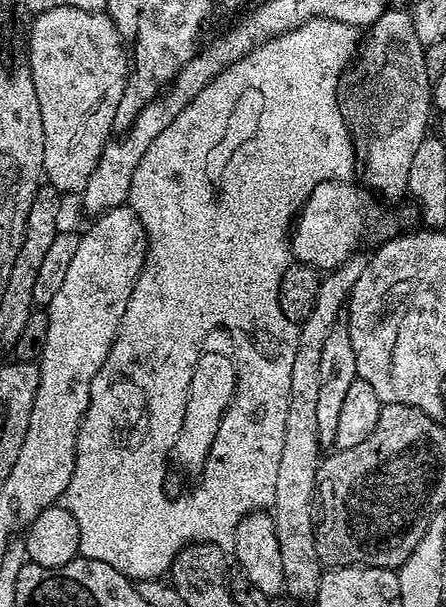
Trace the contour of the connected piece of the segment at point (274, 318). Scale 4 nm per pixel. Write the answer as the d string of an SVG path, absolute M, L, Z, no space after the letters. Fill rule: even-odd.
M312 17L307 23L255 47L243 59L231 63L231 67L224 69L211 84L203 87L203 91L199 91L199 95L195 95L195 99L191 99L191 103L179 111L177 118L159 131L155 143L147 147L147 155L139 159L139 167L135 167L135 175L131 179L127 205L143 223L145 234L149 237L149 250L127 303L121 329L113 340L103 367L99 367L95 379L91 379L91 399L77 436L75 471L71 475L71 483L67 483L63 498L65 509L71 511L71 515L75 515L75 523L79 523L80 556L99 559L99 563L107 563L124 577L139 583L164 578L172 570L173 561L185 544L173 527L167 527L167 511L159 505L153 489L153 469L163 449L167 449L167 453L173 449L187 471L195 477L203 497L209 503L213 519L225 529L227 547L232 546L233 533L248 513L265 511L272 506L275 479L279 476L279 458L283 456L287 403L291 395L291 367L295 364L295 351L299 347L299 325L283 315L279 287L291 264L289 240L293 222L311 191L315 191L319 183L341 183L352 178L349 176L353 173L353 161L355 165L355 146L353 134L349 132L349 125L341 113L339 86L345 70L359 52L357 33L359 29L356 25L326 17Z

